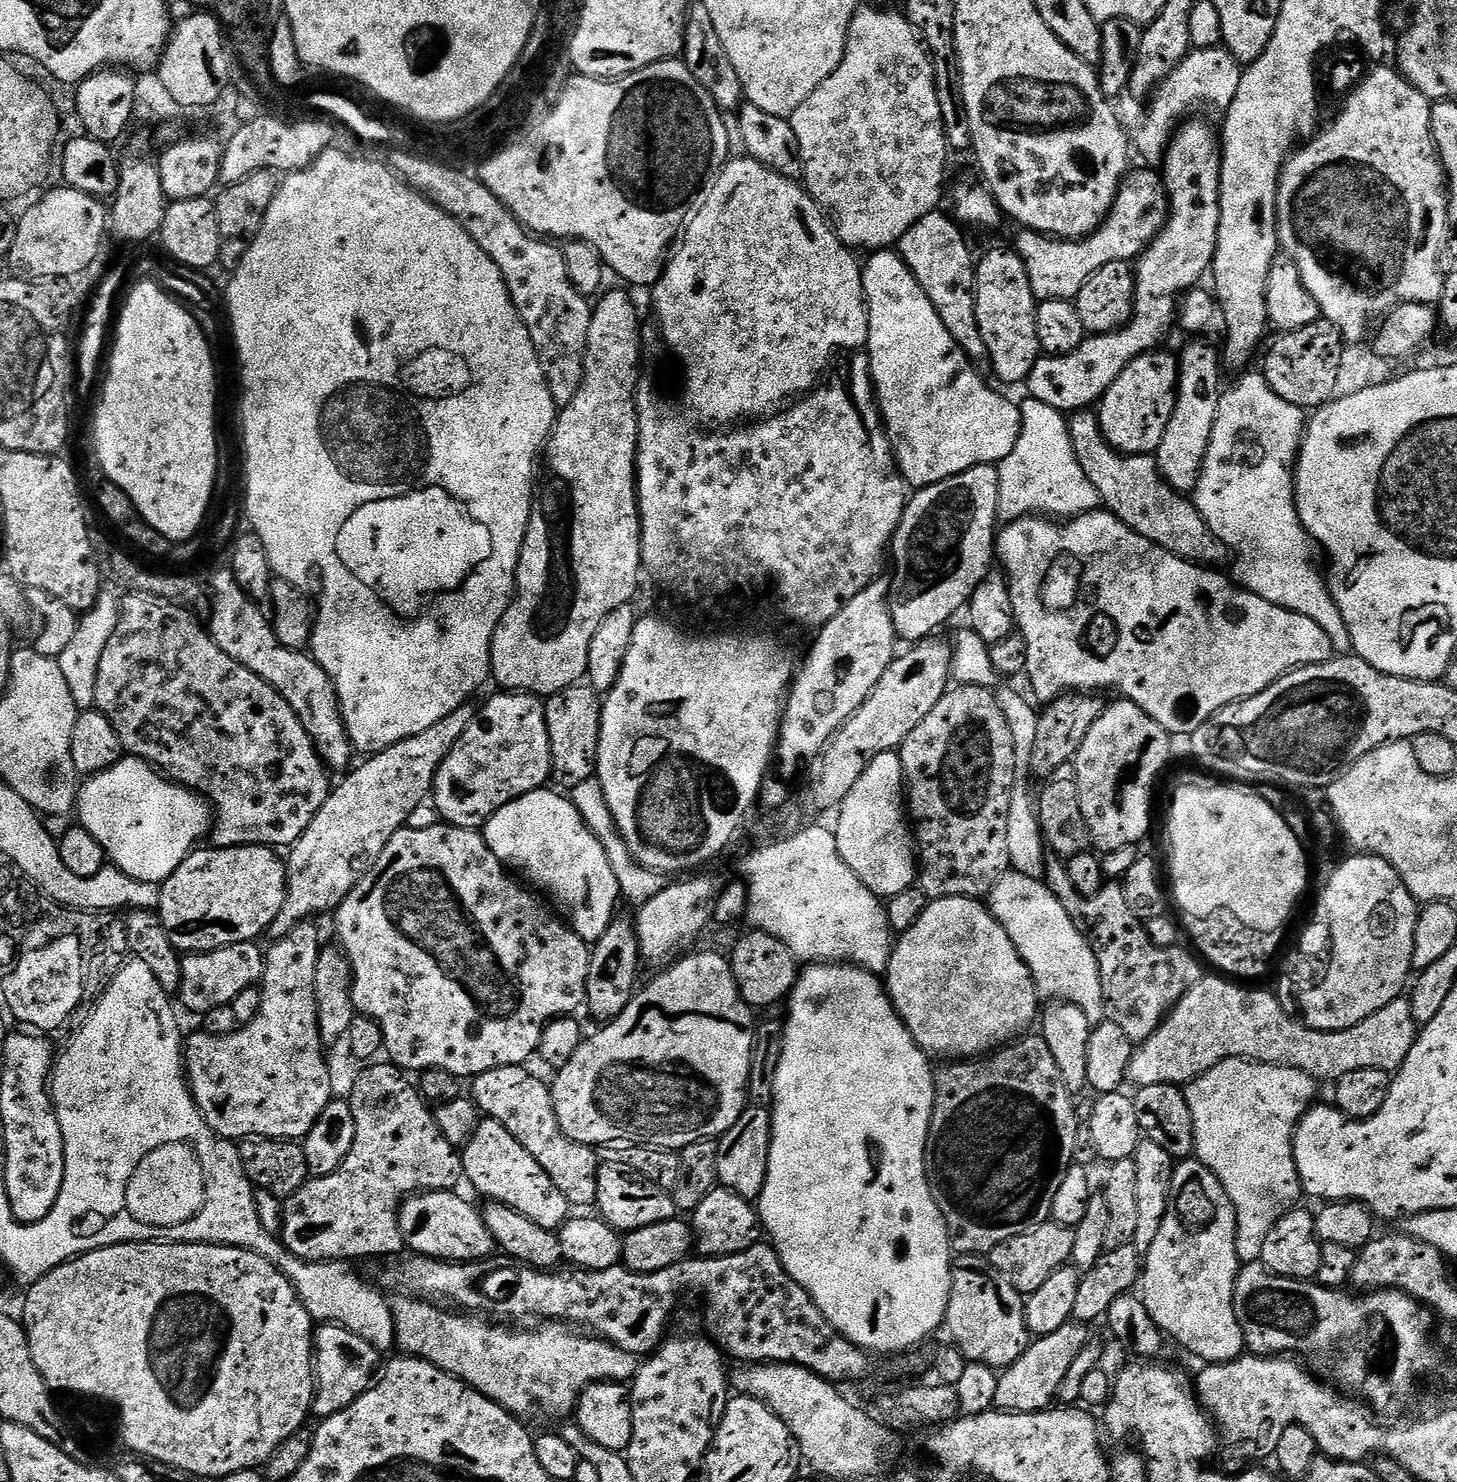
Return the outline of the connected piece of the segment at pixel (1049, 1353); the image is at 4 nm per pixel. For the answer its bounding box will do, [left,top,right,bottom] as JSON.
[995,1322,1089,1412]

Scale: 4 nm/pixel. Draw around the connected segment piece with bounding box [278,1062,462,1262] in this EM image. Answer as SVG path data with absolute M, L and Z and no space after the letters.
M383 1062L384 1064L376 1064L373 1068L365 1067L361 1076L354 1084L353 1094L350 1099L352 1109L354 1110L354 1146L350 1146L350 1154L346 1154L346 1158L342 1162L342 1166L338 1166L338 1170L334 1170L334 1174L326 1174L309 1178L293 1196L287 1197L283 1201L284 1217L280 1219L279 1239L284 1247L290 1250L290 1254L294 1254L303 1260L342 1260L345 1262L357 1262L363 1256L392 1256L388 1258L396 1258L401 1255L400 1251L405 1251L406 1245L402 1238L402 1230L400 1229L400 1206L408 1199L409 1196L415 1196L421 1192L443 1192L452 1190L457 1187L456 1183L462 1180L462 1156L449 1140L442 1134L442 1130L438 1126L433 1109L429 1107L423 1096L420 1095L419 1087L415 1083L412 1084L407 1075L401 1069L397 1068L391 1062Z

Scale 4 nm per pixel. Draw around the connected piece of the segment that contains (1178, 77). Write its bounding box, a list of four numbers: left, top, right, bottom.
[1132,48,1242,164]

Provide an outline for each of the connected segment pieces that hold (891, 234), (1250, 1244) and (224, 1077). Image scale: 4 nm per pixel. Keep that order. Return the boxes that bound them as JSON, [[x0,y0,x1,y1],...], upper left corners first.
[[790,7,950,250],[1184,1060,1318,1265],[184,922,333,1142]]

